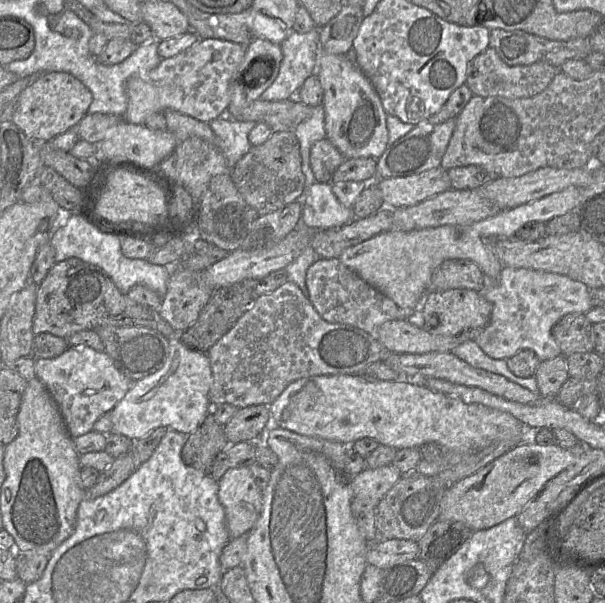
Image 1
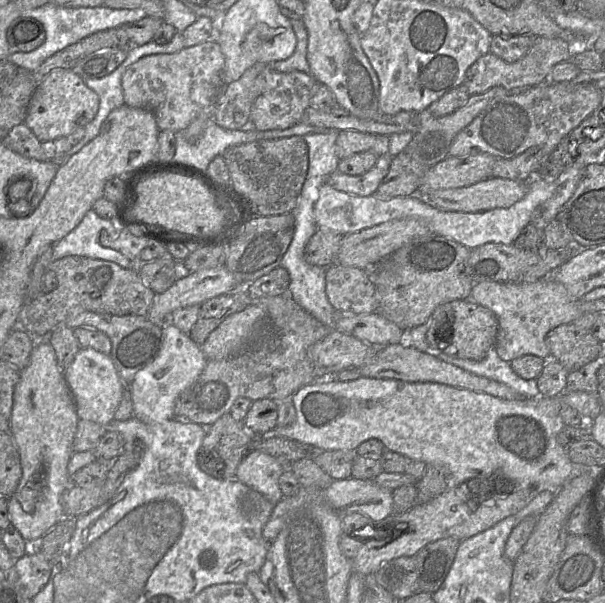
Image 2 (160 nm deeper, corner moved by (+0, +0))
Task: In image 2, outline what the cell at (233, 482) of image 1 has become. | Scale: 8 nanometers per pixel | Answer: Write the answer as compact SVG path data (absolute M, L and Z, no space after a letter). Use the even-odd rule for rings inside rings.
M252 449L239 464L236 479L258 491L275 505L285 497L279 487L279 477L286 469L288 466L277 458Z

